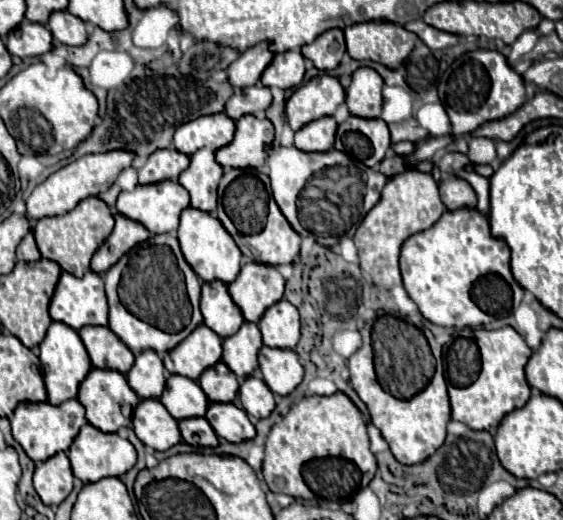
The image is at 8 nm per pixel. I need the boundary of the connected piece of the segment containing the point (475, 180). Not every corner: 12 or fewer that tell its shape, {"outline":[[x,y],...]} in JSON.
{"outline":[[461,170],[457,176],[473,186],[477,210],[488,214],[489,178]]}

